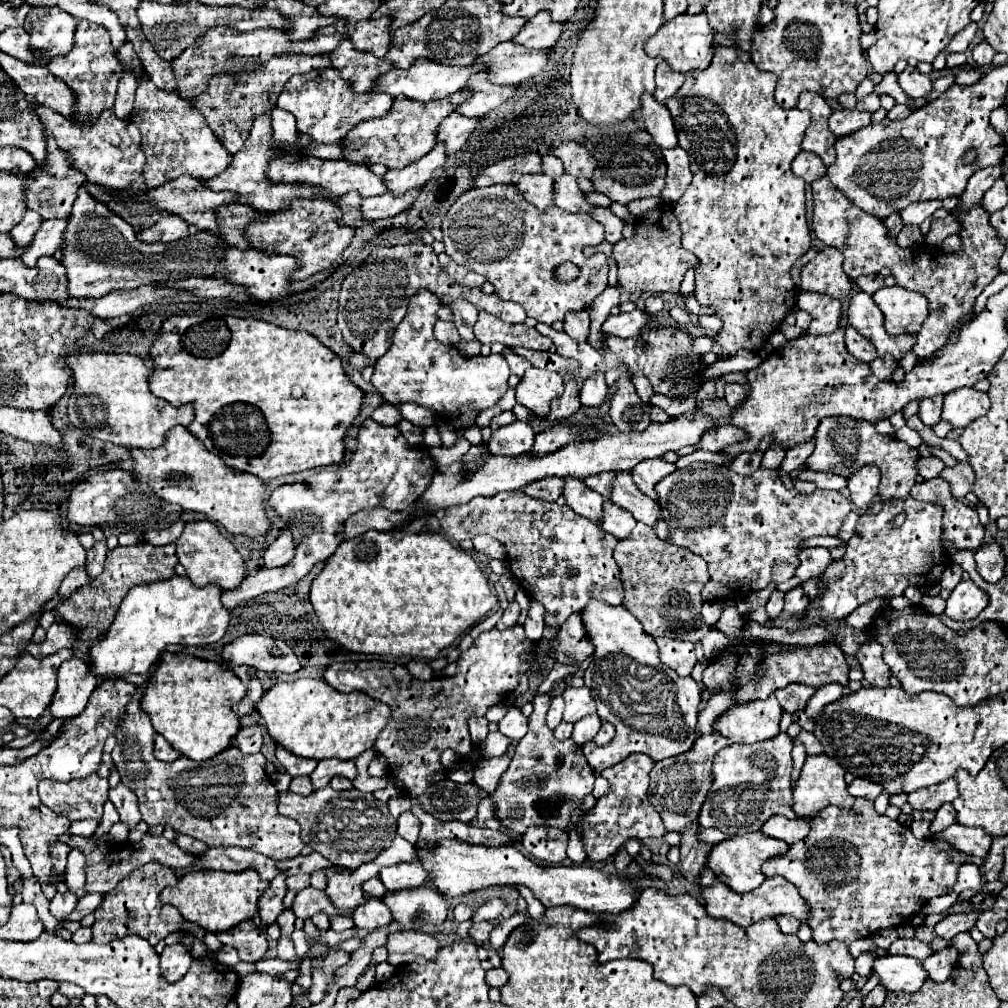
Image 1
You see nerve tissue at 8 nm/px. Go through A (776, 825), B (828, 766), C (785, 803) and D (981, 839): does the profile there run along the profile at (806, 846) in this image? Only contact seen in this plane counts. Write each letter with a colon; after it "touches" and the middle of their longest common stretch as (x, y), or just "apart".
A: touches (806, 836)
B: touches (846, 809)
C: apart
D: touches (948, 842)

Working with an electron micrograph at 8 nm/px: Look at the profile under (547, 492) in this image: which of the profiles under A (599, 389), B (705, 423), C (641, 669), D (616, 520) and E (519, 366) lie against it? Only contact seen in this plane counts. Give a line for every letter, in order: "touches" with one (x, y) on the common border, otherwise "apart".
A: apart
B: touches (546, 477)
C: apart
D: apart
E: apart

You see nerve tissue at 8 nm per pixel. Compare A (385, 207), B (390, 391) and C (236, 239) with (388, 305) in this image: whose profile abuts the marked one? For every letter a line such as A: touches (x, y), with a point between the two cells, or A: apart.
A: apart
B: touches (405, 315)
C: apart

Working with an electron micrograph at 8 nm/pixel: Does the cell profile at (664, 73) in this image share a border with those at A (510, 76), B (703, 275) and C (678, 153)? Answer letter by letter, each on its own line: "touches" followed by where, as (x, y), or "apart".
A: apart
B: touches (678, 90)
C: apart

